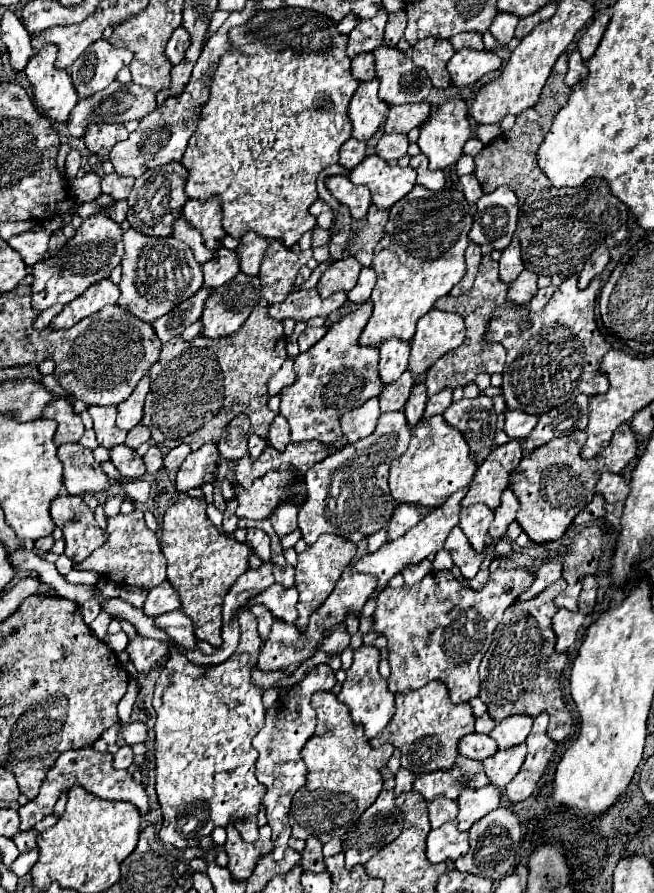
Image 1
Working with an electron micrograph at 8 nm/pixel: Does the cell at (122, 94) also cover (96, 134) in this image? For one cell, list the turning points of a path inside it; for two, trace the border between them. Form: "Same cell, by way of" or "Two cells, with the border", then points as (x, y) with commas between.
Two cells, with the border (83, 137), (86, 134), (86, 129), (88, 128), (88, 125), (91, 125), (92, 123), (124, 124)

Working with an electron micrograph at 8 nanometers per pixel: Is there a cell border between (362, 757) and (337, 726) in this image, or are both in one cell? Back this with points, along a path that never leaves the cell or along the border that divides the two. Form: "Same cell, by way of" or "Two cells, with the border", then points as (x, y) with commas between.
Same cell, by way of (354, 737)

